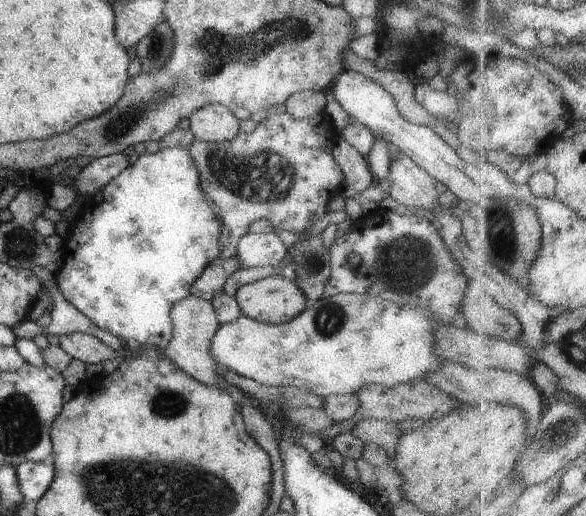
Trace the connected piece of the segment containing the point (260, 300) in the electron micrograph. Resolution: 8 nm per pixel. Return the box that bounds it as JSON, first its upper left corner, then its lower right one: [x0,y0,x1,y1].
[234,275,308,325]

